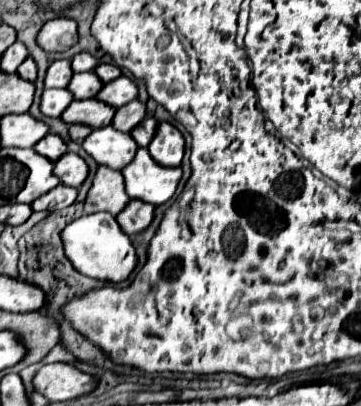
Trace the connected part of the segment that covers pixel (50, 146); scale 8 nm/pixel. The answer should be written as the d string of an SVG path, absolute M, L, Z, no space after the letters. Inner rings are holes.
M48 133L42 141L36 143L34 147L38 153L42 153L44 157L50 157L50 161L56 161L58 157L62 157L66 153L66 143L62 141L60 135L56 133Z

